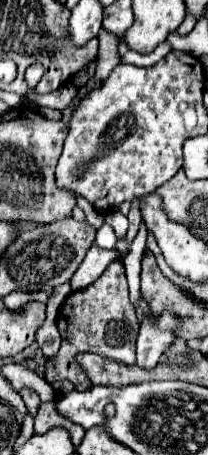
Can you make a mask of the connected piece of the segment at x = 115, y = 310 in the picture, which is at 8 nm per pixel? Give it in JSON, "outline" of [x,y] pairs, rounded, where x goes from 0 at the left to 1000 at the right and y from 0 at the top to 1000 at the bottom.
{"outline":[[[553,567],[514,593],[409,637],[341,642],[274,695],[274,721],[293,734],[293,769],[255,787],[255,796],[216,800],[216,835],[332,835],[351,840],[361,857],[418,857],[447,846],[418,824],[370,807],[361,782],[389,774],[457,769],[457,778],[582,796],[582,800],[649,800],[649,747],[668,734],[668,703],[620,664],[601,589],[582,567]]]}

